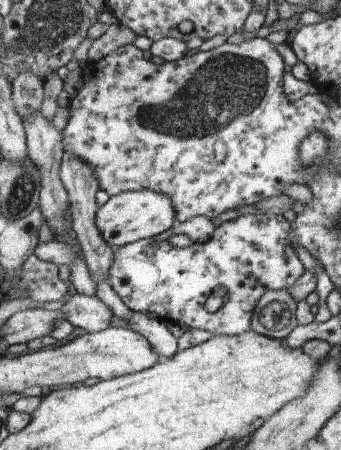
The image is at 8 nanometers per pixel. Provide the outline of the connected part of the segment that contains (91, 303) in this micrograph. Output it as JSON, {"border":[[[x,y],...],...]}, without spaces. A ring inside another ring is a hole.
{"border":[[[71,290],[64,298],[61,311],[66,320],[86,333],[98,333],[113,326],[114,312],[96,297],[88,297]]]}

